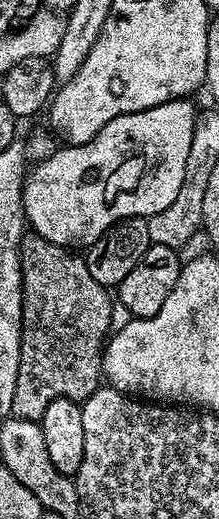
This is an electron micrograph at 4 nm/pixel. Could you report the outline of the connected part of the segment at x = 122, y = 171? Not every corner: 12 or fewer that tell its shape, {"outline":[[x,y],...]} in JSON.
{"outline":[[199,114],[107,121],[34,162],[32,234],[87,249],[167,209]]}

